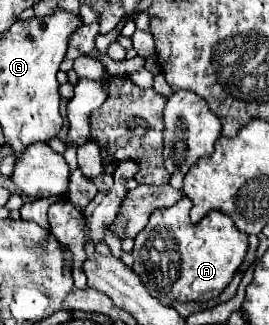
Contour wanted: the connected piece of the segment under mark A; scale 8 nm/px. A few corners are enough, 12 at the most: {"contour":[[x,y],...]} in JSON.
{"contour":[[192,202],[154,210],[132,270],[162,304],[208,302],[248,236]]}

